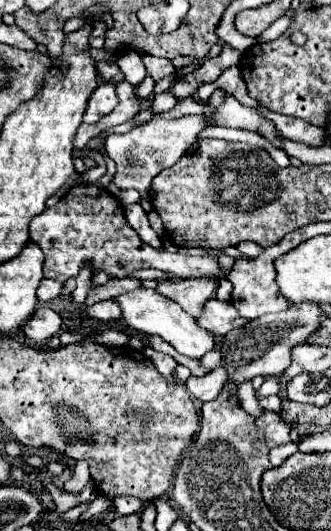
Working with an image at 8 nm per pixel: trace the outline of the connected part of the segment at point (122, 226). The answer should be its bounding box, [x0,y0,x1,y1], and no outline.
[29,184,221,282]

